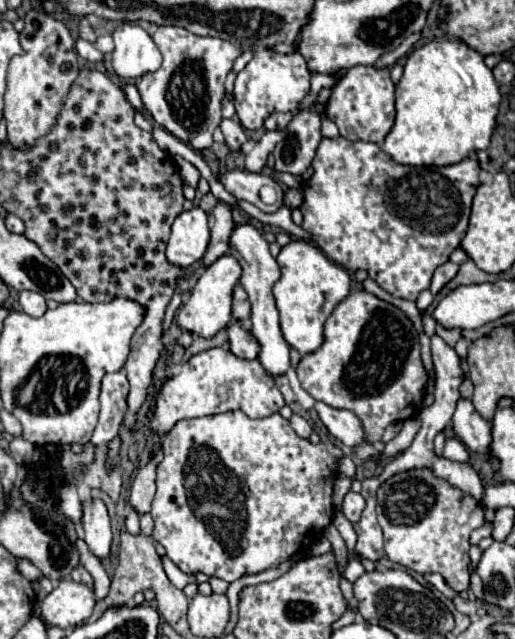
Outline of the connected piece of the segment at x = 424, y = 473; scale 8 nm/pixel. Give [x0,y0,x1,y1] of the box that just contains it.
[377,468,483,592]

